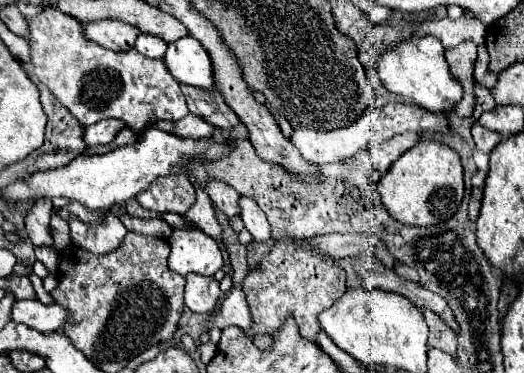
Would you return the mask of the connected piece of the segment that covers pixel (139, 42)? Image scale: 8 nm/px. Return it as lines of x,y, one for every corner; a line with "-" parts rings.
139,34
137,40
135,40
135,50
141,52
143,56
149,56
149,58
163,58
167,44
161,42
161,38

